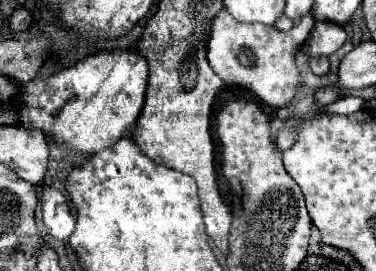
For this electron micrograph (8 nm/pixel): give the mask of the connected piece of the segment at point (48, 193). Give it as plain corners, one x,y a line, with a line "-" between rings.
44,188
44,224
48,234
58,242
68,242
76,226
76,212
68,198
54,188

